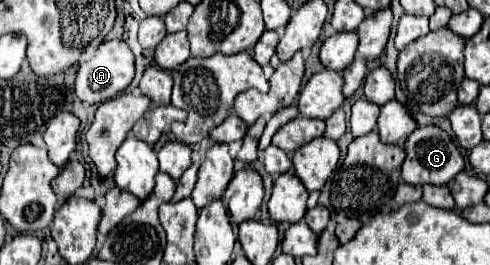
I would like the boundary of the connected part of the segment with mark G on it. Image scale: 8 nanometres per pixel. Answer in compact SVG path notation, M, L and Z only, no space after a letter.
M438 125L416 127L416 131L408 135L408 141L404 143L404 151L406 151L406 161L402 165L402 179L410 185L426 185L426 183L446 185L460 171L464 171L464 165L466 165L452 137Z

